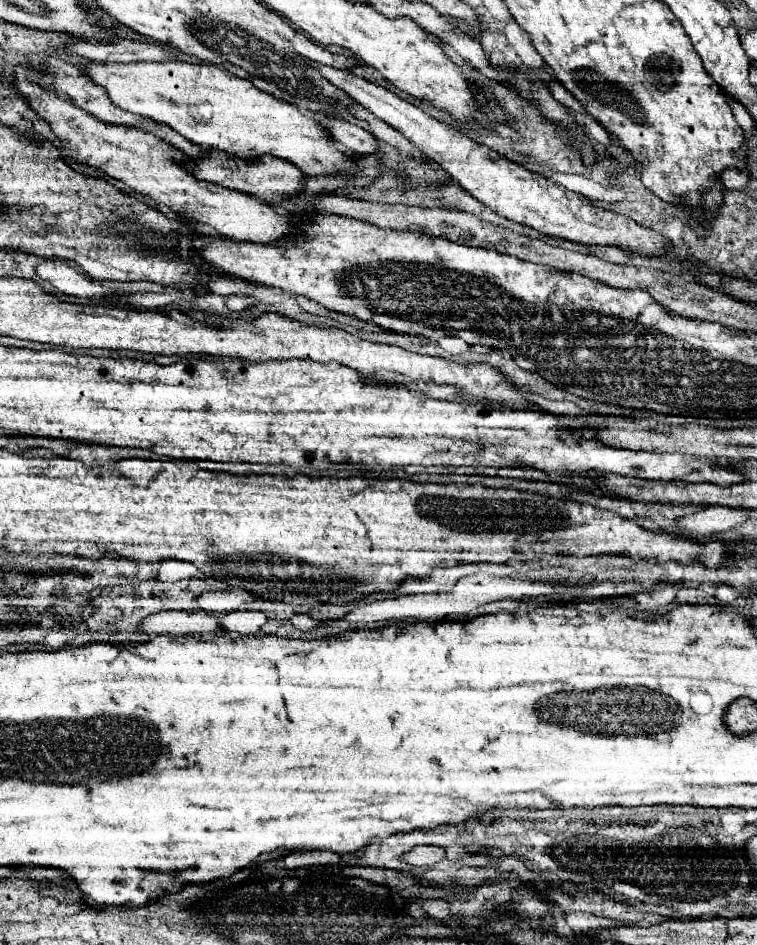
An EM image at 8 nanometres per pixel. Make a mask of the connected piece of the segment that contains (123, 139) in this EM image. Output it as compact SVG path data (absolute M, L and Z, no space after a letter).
M16 79L14 89L26 99L26 103L40 115L40 119L48 121L56 137L64 145L64 155L98 167L106 175L124 181L130 189L152 197L156 203L170 207L174 213L180 213L192 221L206 223L214 227L222 237L230 237L234 241L258 241L270 243L270 239L280 239L290 233L290 221L278 211L270 209L262 199L254 199L246 193L232 191L214 183L206 183L190 175L184 167L176 165L178 159L188 159L182 151L168 145L166 141L136 129L136 127L120 127L114 123L104 123L96 119L92 113L80 109L68 99L56 95L56 91L46 89L38 83Z

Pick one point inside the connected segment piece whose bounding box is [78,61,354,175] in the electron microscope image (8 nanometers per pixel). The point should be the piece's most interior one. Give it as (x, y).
(217, 110)

